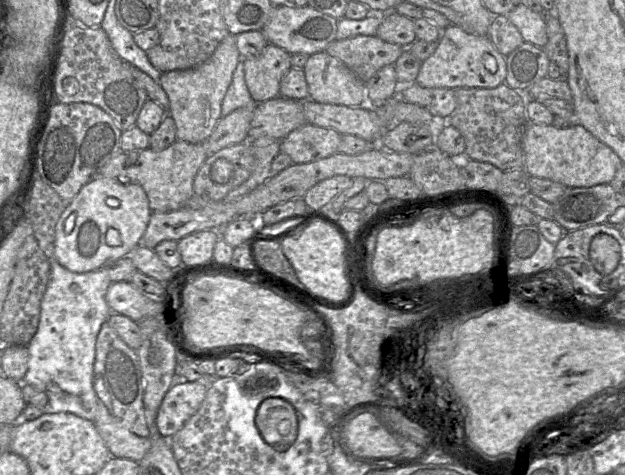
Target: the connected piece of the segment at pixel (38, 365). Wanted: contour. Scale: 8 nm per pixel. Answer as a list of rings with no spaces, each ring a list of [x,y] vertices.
[[[55,258],[48,260],[49,281],[40,304],[37,331],[27,345],[29,362],[22,384],[32,385],[46,394],[47,411],[68,412],[94,422],[97,399],[93,389],[93,365],[98,333],[112,313],[106,301],[111,280],[103,268],[76,273],[60,265]]]

